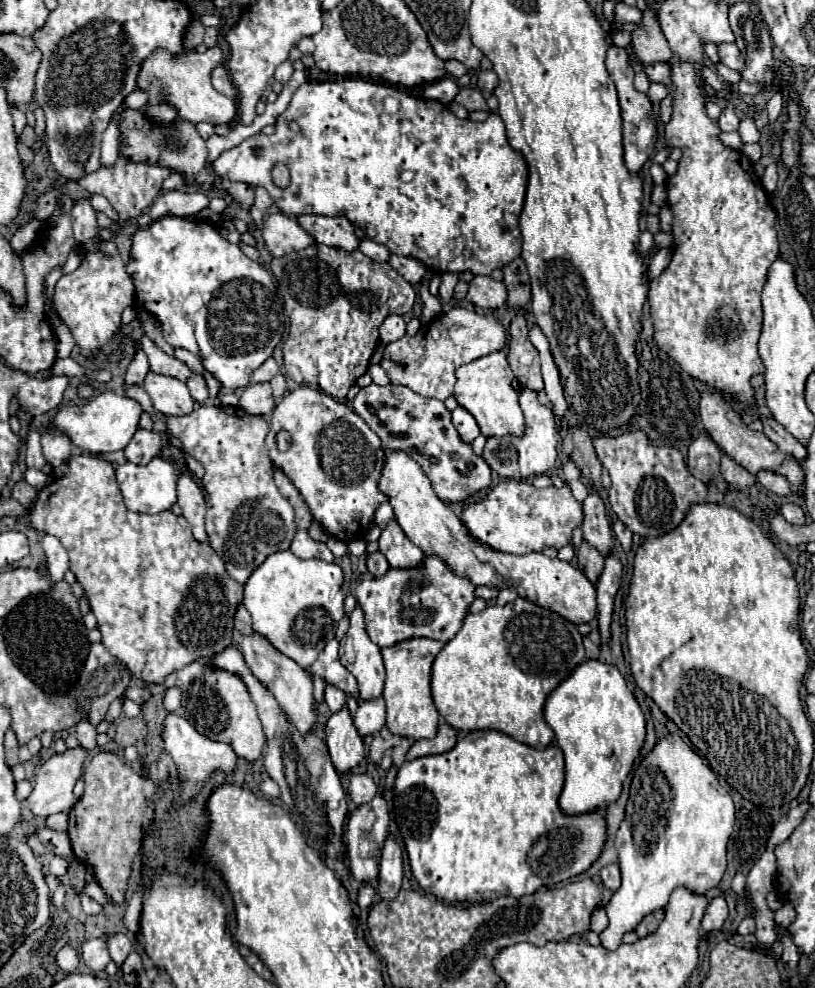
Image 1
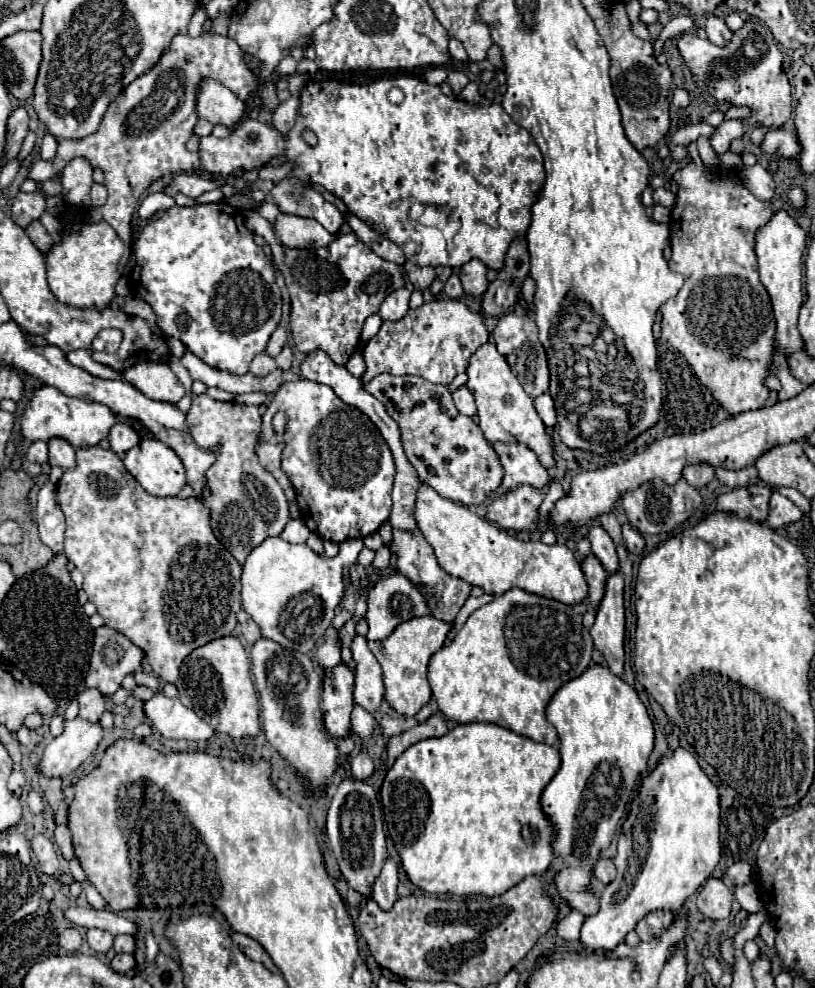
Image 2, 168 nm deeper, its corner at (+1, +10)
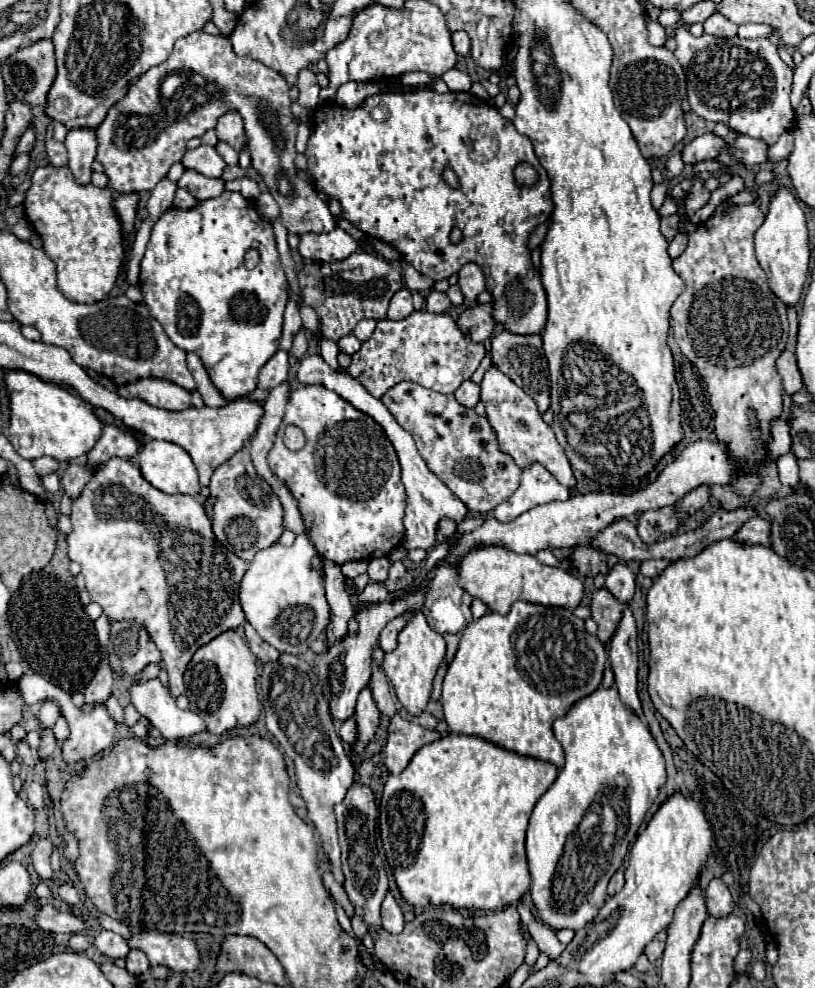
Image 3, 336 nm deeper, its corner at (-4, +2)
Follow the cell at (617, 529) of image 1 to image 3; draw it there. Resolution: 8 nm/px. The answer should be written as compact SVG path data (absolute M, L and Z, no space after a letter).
M649 559L649 561L641 561L641 573L647 575L647 577L657 577L669 563L665 561L655 561L655 559Z

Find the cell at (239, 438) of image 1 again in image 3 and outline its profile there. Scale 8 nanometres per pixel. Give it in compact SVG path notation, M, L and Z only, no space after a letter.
M247 443L231 459L215 469L209 489L215 497L213 533L229 551L251 563L257 551L277 543L283 533L283 507L269 483L265 483L265 479L255 473Z

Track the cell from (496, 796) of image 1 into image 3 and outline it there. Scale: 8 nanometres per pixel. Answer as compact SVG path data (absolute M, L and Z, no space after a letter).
M449 733L447 737L441 737L439 741L433 741L425 747L421 747L407 769L403 769L399 775L389 775L385 789L383 789L383 799L379 803L379 829L381 829L381 839L383 839L383 849L387 855L389 865L393 867L395 881L399 885L401 895L409 905L415 907L425 907L425 905L453 905L457 909L501 909L505 905L511 905L519 901L531 887L531 875L529 875L529 865L525 857L525 831L529 825L531 811L539 797L549 789L549 785L557 779L559 769L549 763L541 761L535 757L519 755L515 751L509 751L505 747L499 747L487 739L473 737L473 735L455 735Z

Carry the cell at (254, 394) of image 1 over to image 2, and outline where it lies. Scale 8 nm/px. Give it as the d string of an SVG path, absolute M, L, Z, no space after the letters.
M266 351L258 353L258 355L252 359L252 365L250 365L250 371L252 371L254 375L258 375L258 377L264 377L264 375L272 373L274 369L276 369L276 361L274 361Z

